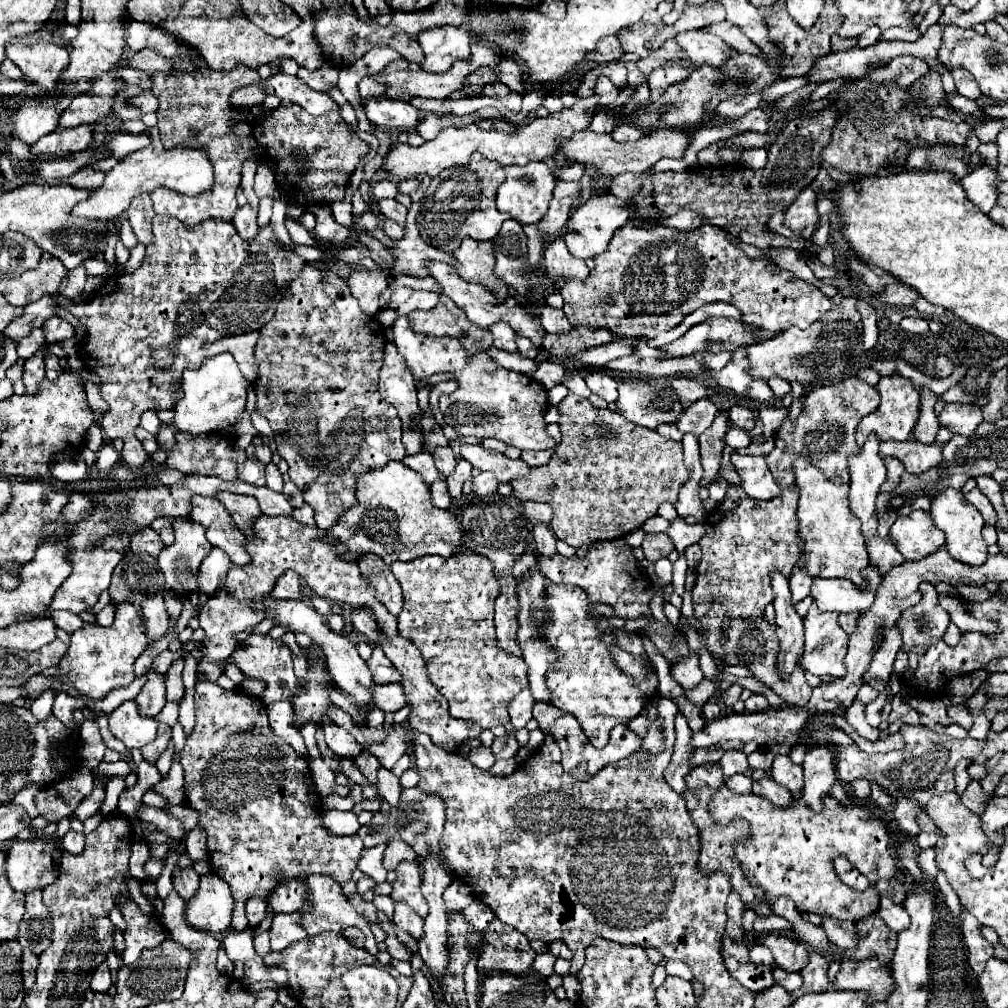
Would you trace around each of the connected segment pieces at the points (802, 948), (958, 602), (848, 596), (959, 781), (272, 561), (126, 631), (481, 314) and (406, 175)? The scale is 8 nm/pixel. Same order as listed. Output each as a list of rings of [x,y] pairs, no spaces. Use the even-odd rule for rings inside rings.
[[[772,933],[762,937],[760,941],[756,941],[760,945],[766,945],[772,949],[774,953],[774,961],[778,967],[792,971],[792,973],[800,973],[802,967],[808,963],[808,955],[810,955],[810,947],[806,943],[800,943],[796,939],[790,939],[786,935],[780,933]]]
[[[942,593],[940,595],[940,605],[950,613],[952,623],[958,625],[960,631],[980,631],[984,635],[996,635],[996,631],[1000,631],[1000,627],[996,627],[996,623],[992,623],[990,619],[976,619],[970,615],[968,611],[968,599],[964,599],[962,595],[948,595]]]
[[[868,567],[864,571],[868,579],[868,589],[860,591],[856,585],[852,585],[848,579],[814,579],[810,597],[816,601],[820,611],[836,611],[836,613],[848,613],[848,611],[866,611],[874,603],[876,587],[882,581],[882,575],[876,567]]]
[[[961,759],[955,767],[955,791],[961,797],[968,784],[971,782],[967,768],[971,764],[970,759]]]
[[[262,515],[254,523],[254,537],[248,539],[248,553],[252,555],[252,563],[248,567],[232,565],[224,579],[224,591],[208,599],[198,615],[200,627],[204,629],[206,637],[200,647],[202,659],[198,661],[196,673],[204,675],[206,681],[218,681],[218,677],[224,673],[224,663],[238,645],[238,639],[234,635],[252,631],[264,619],[264,603],[260,603],[258,599],[270,595],[272,587],[276,585],[276,577],[284,575],[286,571],[296,571],[320,597],[352,607],[372,609],[376,623],[380,631],[384,631],[384,635],[398,633],[398,617],[390,615],[390,611],[376,599],[376,591],[372,591],[372,587],[368,587],[368,581],[360,575],[358,563],[346,559],[348,549],[344,545],[330,543],[326,531],[318,527],[304,527],[292,517]]]
[[[120,603],[116,605],[116,619],[110,627],[102,627],[98,623],[84,623],[80,631],[72,633],[70,649],[60,659],[60,673],[56,673],[54,677],[72,685],[80,695],[100,701],[112,689],[130,685],[134,681],[134,661],[142,655],[146,645],[148,635],[138,609],[132,607],[132,603]]]
[[[430,261],[430,263],[428,263],[428,269],[430,269],[430,275],[440,283],[444,295],[448,295],[460,309],[464,309],[466,317],[468,317],[472,323],[476,323],[476,325],[480,325],[480,327],[490,327],[490,325],[494,325],[494,323],[498,323],[498,321],[506,321],[518,335],[528,337],[528,339],[532,339],[532,343],[534,343],[536,347],[542,347],[542,339],[544,339],[544,335],[546,335],[544,327],[540,327],[540,321],[534,317],[534,313],[526,311],[514,297],[508,297],[508,299],[500,301],[496,295],[492,295],[492,291],[488,291],[488,287],[478,287],[478,285],[474,285],[474,283],[464,281],[464,279],[456,273],[456,269],[454,269],[452,265],[446,265],[446,263],[440,263],[440,261]]]
[[[578,99],[578,105],[570,107],[570,109],[562,109],[560,113],[552,113],[548,117],[540,117],[540,119],[532,119],[530,123],[526,123],[524,127],[516,127],[514,135],[506,135],[506,133],[498,133],[498,131],[482,131],[476,125],[468,125],[462,129],[456,127],[448,127],[444,129],[434,141],[426,141],[422,147],[412,147],[412,145],[402,145],[396,143],[392,147],[392,151],[386,155],[384,163],[380,169],[384,169],[386,173],[392,175],[392,179],[396,183],[404,181],[404,179],[412,179],[418,175],[430,175],[436,177],[440,175],[440,171],[444,171],[446,167],[452,165],[466,165],[472,153],[482,153],[486,159],[490,161],[498,161],[500,165],[526,165],[530,161],[544,161],[550,157],[556,157],[560,145],[560,139],[570,139],[576,131],[584,131],[590,127],[590,121],[598,109],[596,99]]]

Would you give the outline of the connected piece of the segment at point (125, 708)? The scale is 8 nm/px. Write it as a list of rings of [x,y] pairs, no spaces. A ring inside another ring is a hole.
[[[124,701],[110,715],[110,733],[120,739],[128,749],[140,749],[156,739],[158,723],[138,715],[138,705],[134,701]]]

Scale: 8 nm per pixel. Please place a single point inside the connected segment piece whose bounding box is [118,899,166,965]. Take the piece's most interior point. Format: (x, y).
(138, 936)

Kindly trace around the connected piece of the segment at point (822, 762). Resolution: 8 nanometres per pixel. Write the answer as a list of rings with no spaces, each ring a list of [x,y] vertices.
[[[824,745],[810,747],[802,767],[804,767],[802,797],[812,811],[820,811],[822,795],[830,793],[830,787],[836,783],[836,765],[832,749]]]

